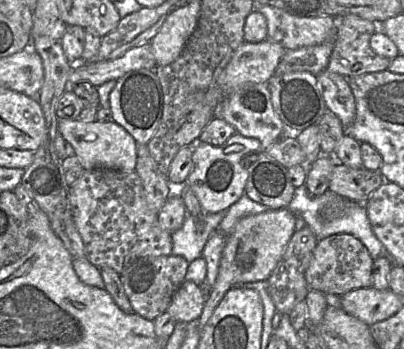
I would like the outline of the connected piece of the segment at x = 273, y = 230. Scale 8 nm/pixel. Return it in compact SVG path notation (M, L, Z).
M288 208L246 216L237 222L233 231L227 236L215 284L198 318L200 326L205 326L226 292L235 284L268 279L295 232L295 223L296 216Z

